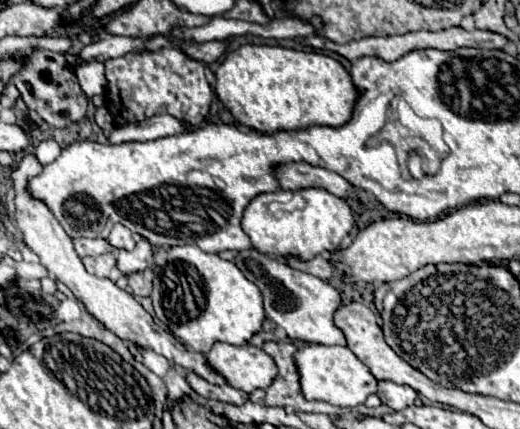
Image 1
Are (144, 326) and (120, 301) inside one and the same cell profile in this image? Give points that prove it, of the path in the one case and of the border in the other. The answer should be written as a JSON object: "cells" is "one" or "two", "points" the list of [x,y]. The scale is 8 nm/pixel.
{"cells":"one","points":[[130,316]]}

